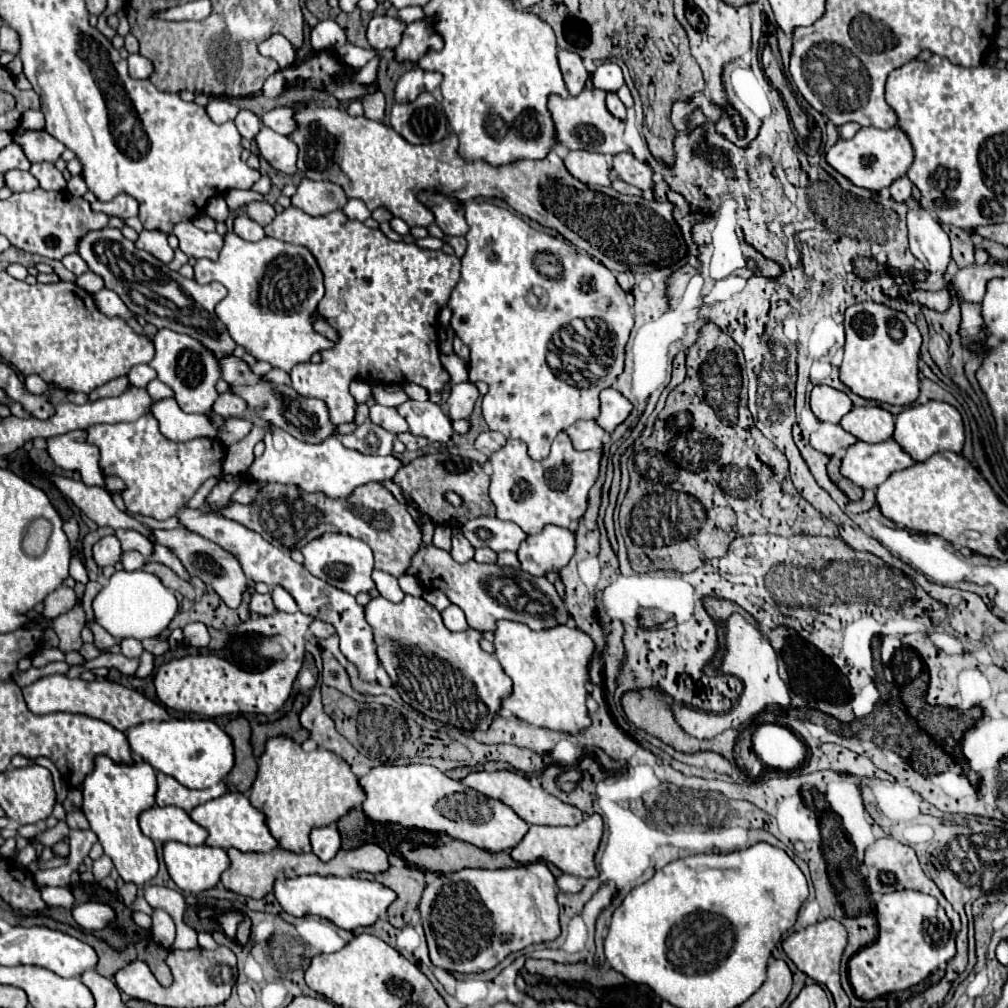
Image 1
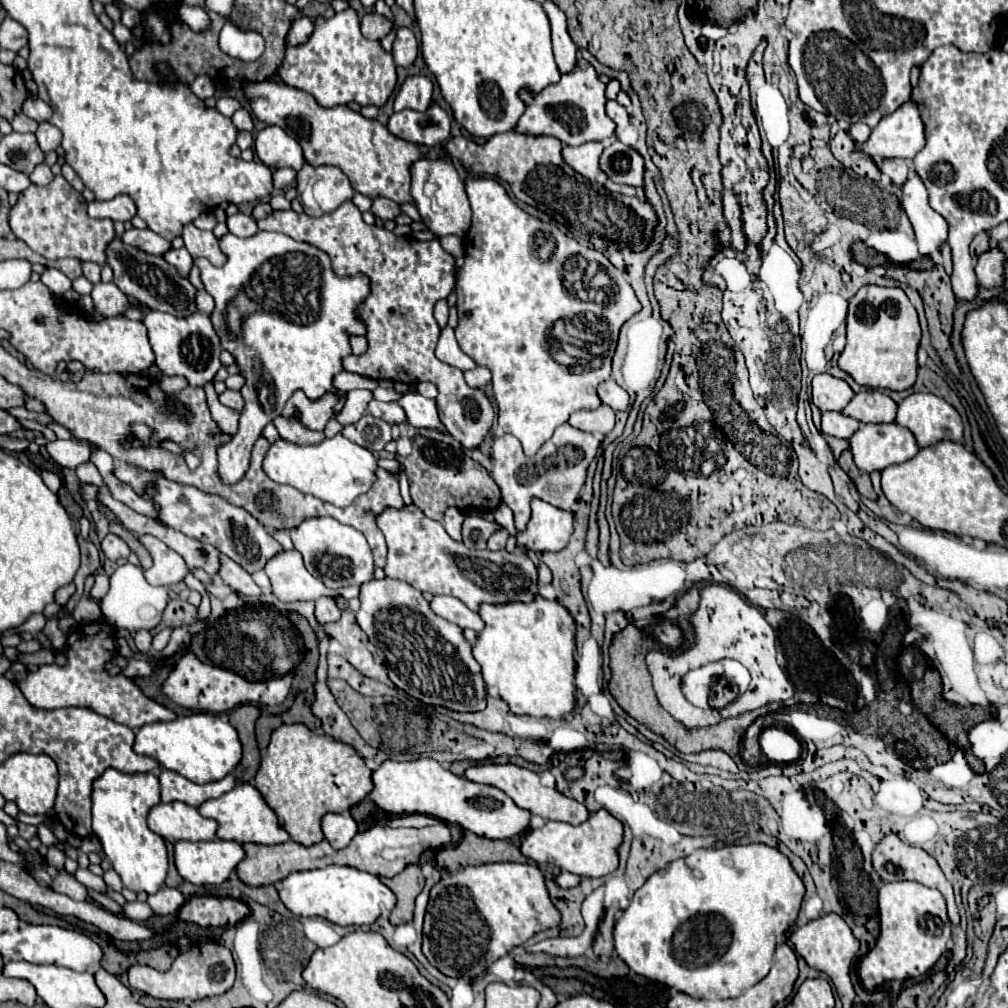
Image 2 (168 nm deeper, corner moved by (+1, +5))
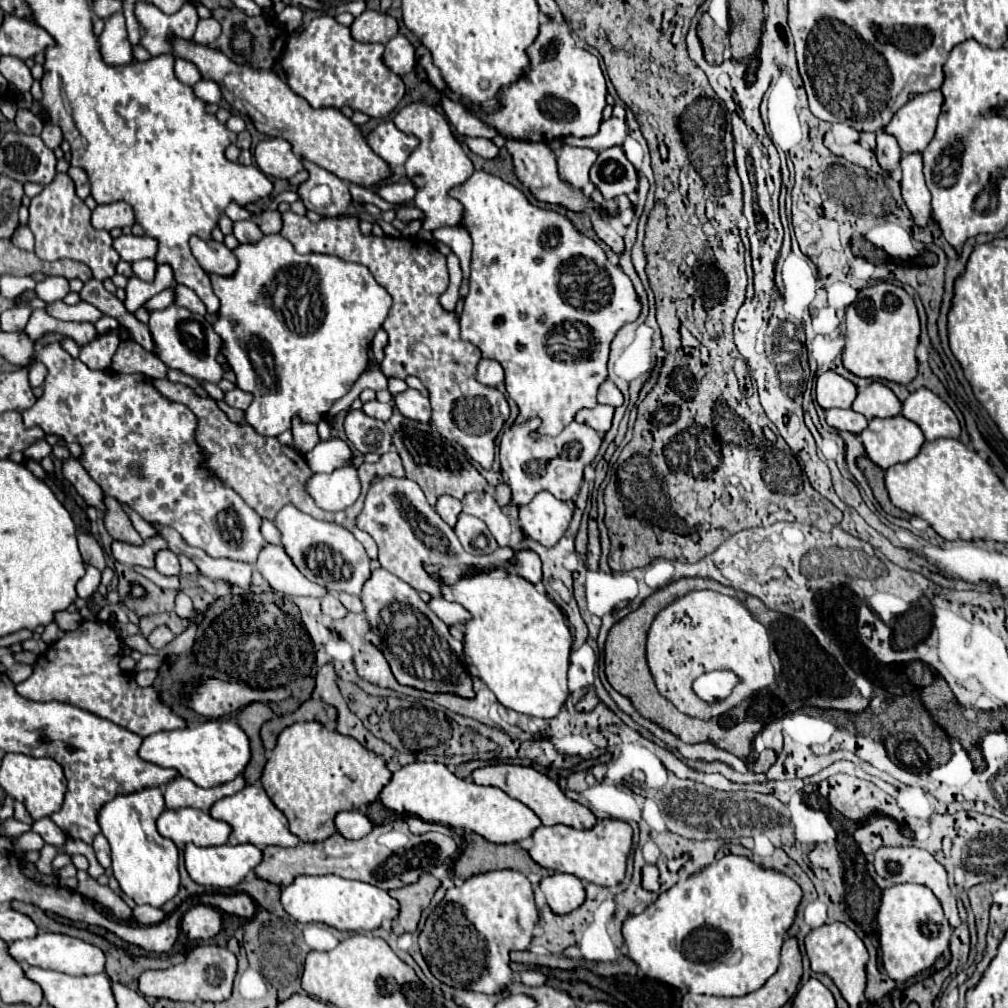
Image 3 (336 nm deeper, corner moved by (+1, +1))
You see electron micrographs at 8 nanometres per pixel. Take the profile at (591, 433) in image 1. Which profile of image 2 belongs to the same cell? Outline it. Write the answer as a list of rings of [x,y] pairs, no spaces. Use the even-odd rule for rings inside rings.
[[[600,406],[596,410],[578,410],[570,416],[568,424],[604,438],[614,428],[614,412],[608,410],[608,406]]]

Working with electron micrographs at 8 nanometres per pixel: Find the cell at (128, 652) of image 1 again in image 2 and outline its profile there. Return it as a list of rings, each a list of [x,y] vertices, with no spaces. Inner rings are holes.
[[[138,630],[138,632],[134,634],[134,644],[136,644],[138,650],[142,650],[142,652],[150,650],[150,642],[152,642],[152,636],[150,636],[148,630]]]

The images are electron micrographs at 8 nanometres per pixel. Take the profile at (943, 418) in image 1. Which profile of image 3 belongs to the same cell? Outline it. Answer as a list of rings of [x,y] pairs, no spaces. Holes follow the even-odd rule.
[[[928,388],[912,392],[902,406],[902,414],[922,428],[926,440],[960,436],[960,424],[952,408]]]

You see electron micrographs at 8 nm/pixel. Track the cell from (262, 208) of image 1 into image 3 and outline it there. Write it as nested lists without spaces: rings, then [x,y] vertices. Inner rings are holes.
[[[266,210],[260,214],[262,234],[278,234],[282,230],[282,214],[278,210]]]

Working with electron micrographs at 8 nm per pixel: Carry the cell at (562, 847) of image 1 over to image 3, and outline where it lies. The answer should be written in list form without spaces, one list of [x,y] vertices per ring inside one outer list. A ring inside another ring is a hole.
[[[602,820],[592,830],[576,830],[564,824],[540,826],[534,836],[530,856],[544,868],[554,872],[568,872],[580,880],[588,880],[598,886],[616,886],[624,880],[626,860],[632,850],[632,828],[622,820]]]

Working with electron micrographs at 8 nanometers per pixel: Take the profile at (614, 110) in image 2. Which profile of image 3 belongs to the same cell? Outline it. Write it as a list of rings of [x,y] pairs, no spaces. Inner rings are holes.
[[[612,116],[610,120],[604,120],[600,124],[598,134],[588,136],[588,138],[570,138],[570,144],[574,144],[574,146],[586,146],[586,148],[592,148],[592,150],[600,152],[604,148],[622,146],[624,140],[626,140],[626,136],[628,136],[626,122]]]

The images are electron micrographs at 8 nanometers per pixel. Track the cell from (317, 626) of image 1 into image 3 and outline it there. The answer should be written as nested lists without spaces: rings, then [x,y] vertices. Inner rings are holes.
[[[326,594],[322,598],[322,612],[326,616],[330,616],[330,618],[336,618],[336,620],[338,618],[344,618],[348,614],[348,610],[342,606],[342,602],[334,594]]]

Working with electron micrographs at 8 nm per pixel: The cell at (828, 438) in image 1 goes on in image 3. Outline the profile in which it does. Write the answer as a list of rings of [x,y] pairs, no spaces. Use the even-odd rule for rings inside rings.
[[[832,408],[832,410],[826,410],[826,422],[832,426],[832,428],[836,428],[836,430],[848,430],[848,432],[852,432],[852,434],[858,434],[858,432],[862,432],[866,426],[868,426],[868,420],[862,416],[862,414],[858,414],[858,412],[854,412],[852,408]]]

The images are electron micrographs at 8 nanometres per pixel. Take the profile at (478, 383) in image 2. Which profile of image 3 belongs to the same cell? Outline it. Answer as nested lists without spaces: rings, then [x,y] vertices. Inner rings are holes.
[[[480,360],[476,378],[478,378],[480,384],[498,386],[500,382],[504,382],[504,368],[496,360]]]

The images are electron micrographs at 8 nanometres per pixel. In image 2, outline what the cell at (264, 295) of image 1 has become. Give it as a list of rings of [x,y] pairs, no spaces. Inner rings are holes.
[[[258,232],[250,238],[240,238],[234,234],[226,234],[220,238],[220,250],[226,254],[226,264],[222,268],[212,266],[206,258],[198,258],[196,264],[202,272],[202,284],[206,292],[214,298],[216,306],[210,314],[210,320],[222,340],[222,348],[226,348],[242,370],[246,378],[244,388],[240,390],[246,406],[240,416],[238,434],[232,440],[218,446],[218,472],[224,484],[236,484],[244,478],[250,466],[250,452],[254,442],[260,438],[262,428],[272,422],[284,408],[286,400],[294,394],[294,390],[304,390],[308,398],[316,400],[324,392],[336,392],[332,386],[332,376],[342,370],[342,358],[348,356],[350,334],[364,334],[364,324],[356,320],[354,310],[368,296],[368,278],[364,274],[340,278],[330,268],[330,258],[322,250],[312,244],[298,242],[280,232]],[[230,312],[240,312],[240,322],[230,322]]]

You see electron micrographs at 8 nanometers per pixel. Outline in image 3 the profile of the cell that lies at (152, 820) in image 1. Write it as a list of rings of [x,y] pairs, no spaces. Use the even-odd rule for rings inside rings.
[[[178,808],[160,814],[158,832],[176,844],[192,842],[196,846],[222,846],[228,842],[232,828],[204,810]]]

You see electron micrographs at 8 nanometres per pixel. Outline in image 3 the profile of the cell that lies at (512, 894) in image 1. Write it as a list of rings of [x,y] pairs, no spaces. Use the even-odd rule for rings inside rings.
[[[494,870],[468,878],[460,888],[450,888],[440,906],[428,916],[424,930],[420,932],[420,952],[430,972],[444,984],[460,990],[472,990],[482,994],[500,994],[512,984],[512,970],[508,954],[512,950],[526,950],[532,940],[532,930],[538,922],[538,910],[534,902],[534,890],[522,872]]]

